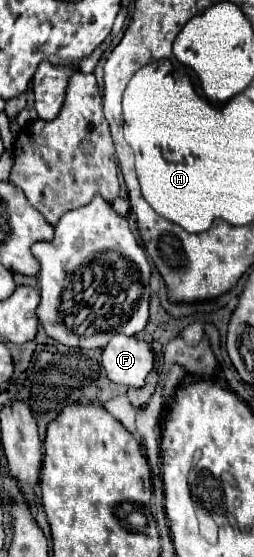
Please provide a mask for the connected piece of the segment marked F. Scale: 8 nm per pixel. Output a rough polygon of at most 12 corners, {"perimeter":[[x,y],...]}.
{"perimeter":[[115,334],[101,366],[111,382],[141,388],[153,366],[145,340]]}

